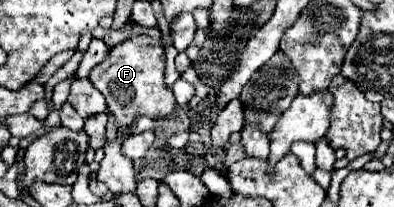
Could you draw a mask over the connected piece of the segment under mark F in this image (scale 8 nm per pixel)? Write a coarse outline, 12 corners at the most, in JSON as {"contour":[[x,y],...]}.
{"contour":[[148,34],[114,46],[90,82],[120,126],[166,118],[164,44]]}

